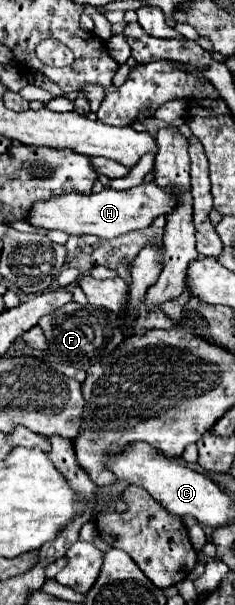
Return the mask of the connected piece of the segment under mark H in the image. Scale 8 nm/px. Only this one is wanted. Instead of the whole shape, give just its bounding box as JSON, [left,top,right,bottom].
[27,181,179,239]

